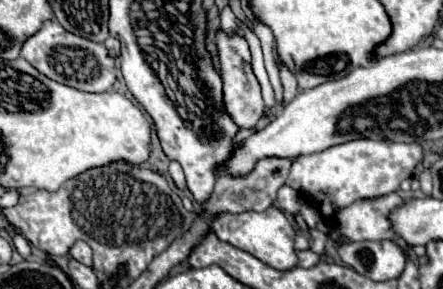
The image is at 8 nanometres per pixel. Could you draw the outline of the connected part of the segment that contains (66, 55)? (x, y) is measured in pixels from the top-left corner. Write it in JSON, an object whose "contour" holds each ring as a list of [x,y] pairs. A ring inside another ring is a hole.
{"contour":[[[50,19],[44,21],[40,31],[24,41],[20,57],[24,57],[42,75],[80,91],[88,91],[88,93],[108,91],[116,81],[114,59],[110,59],[106,47],[102,43],[94,43],[84,37],[68,33],[58,21],[50,21]]]}

